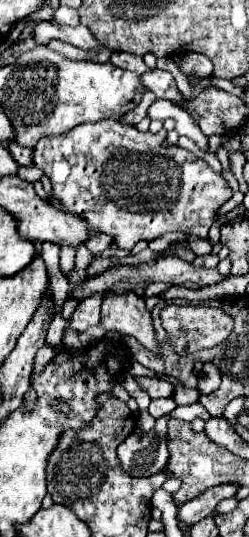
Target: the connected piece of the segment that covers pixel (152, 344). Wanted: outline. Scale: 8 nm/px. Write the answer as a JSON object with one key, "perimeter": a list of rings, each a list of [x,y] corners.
{"perimeter":[[[105,293],[101,323],[79,333],[79,339],[83,347],[89,347],[95,339],[105,337],[107,331],[119,331],[121,335],[135,337],[145,349],[161,355],[159,343],[155,339],[153,319],[149,309],[145,307],[145,299],[139,299],[133,293],[125,293],[125,295]]]}

